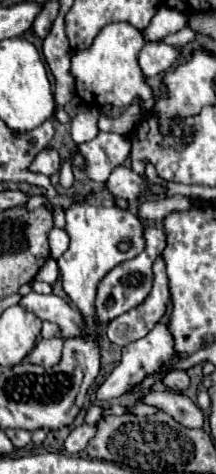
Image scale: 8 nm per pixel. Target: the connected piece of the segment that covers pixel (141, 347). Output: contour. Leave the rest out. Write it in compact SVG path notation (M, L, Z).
M158 323L146 337L142 337L142 339L138 339L138 341L134 341L134 343L122 347L122 361L120 361L120 365L106 377L106 381L96 389L96 399L102 401L102 403L106 403L106 401L110 401L110 399L114 399L114 397L120 397L120 395L126 393L130 387L140 385L148 375L158 373L158 369L164 367L164 365L168 365L172 357L174 357L174 341L172 341L172 337L170 337L170 333L168 333L168 325Z

